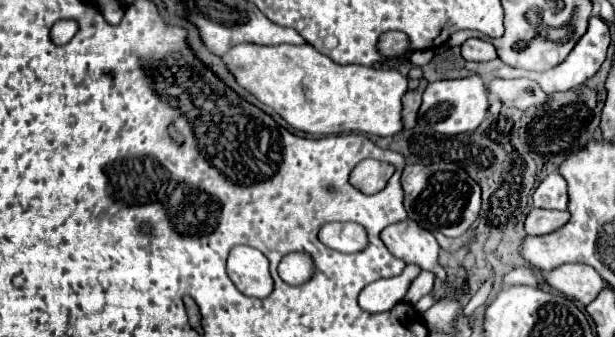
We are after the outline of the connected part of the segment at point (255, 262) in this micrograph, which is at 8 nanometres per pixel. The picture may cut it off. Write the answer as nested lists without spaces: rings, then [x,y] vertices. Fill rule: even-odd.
[[[235,246],[227,260],[227,274],[237,290],[251,298],[265,298],[273,292],[269,260],[251,246]]]

